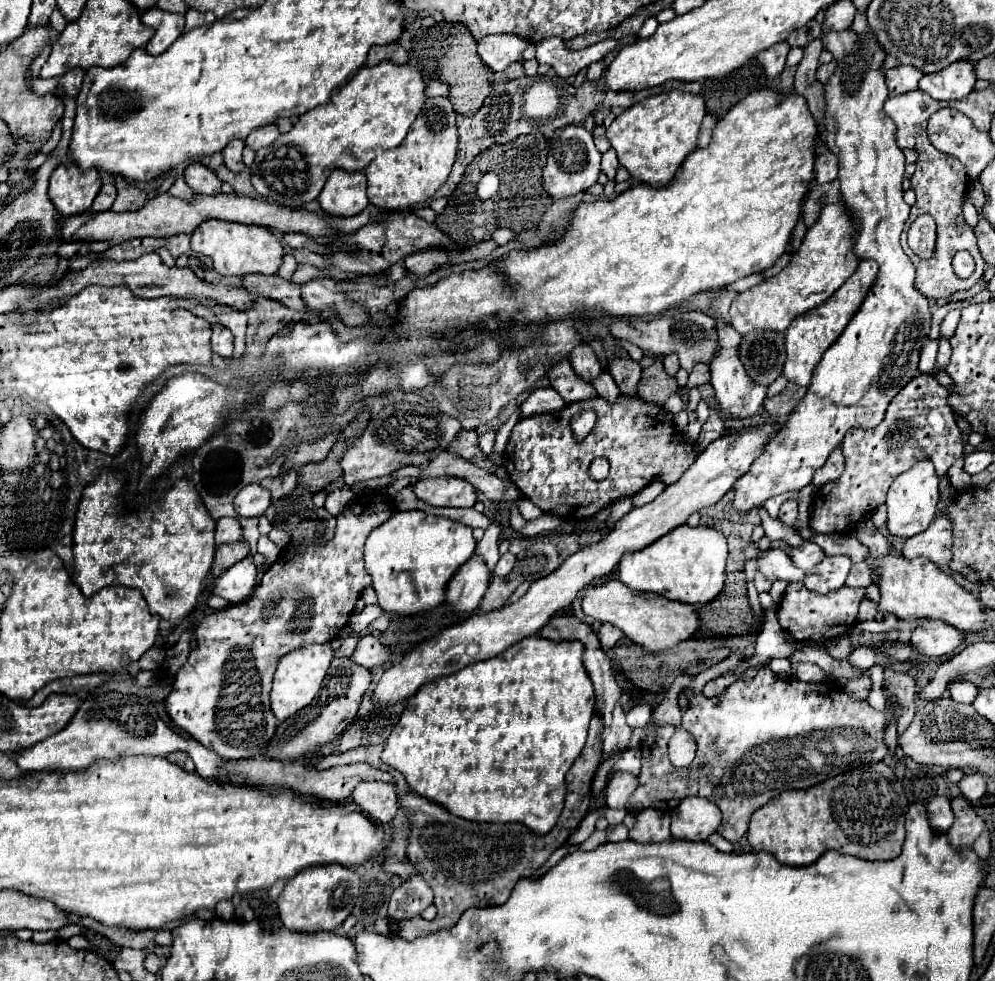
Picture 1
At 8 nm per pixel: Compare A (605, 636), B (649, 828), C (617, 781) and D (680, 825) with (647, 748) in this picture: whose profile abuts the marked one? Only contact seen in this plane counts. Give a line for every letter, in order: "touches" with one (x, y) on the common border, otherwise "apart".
A: apart
B: touches (653, 808)
C: touches (632, 793)
D: touches (706, 798)

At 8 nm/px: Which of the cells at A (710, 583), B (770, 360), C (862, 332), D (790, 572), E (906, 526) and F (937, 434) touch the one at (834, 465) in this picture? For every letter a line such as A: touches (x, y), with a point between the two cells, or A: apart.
A: apart
B: apart
C: touches (823, 464)
D: apart
E: apart
F: touches (842, 471)

